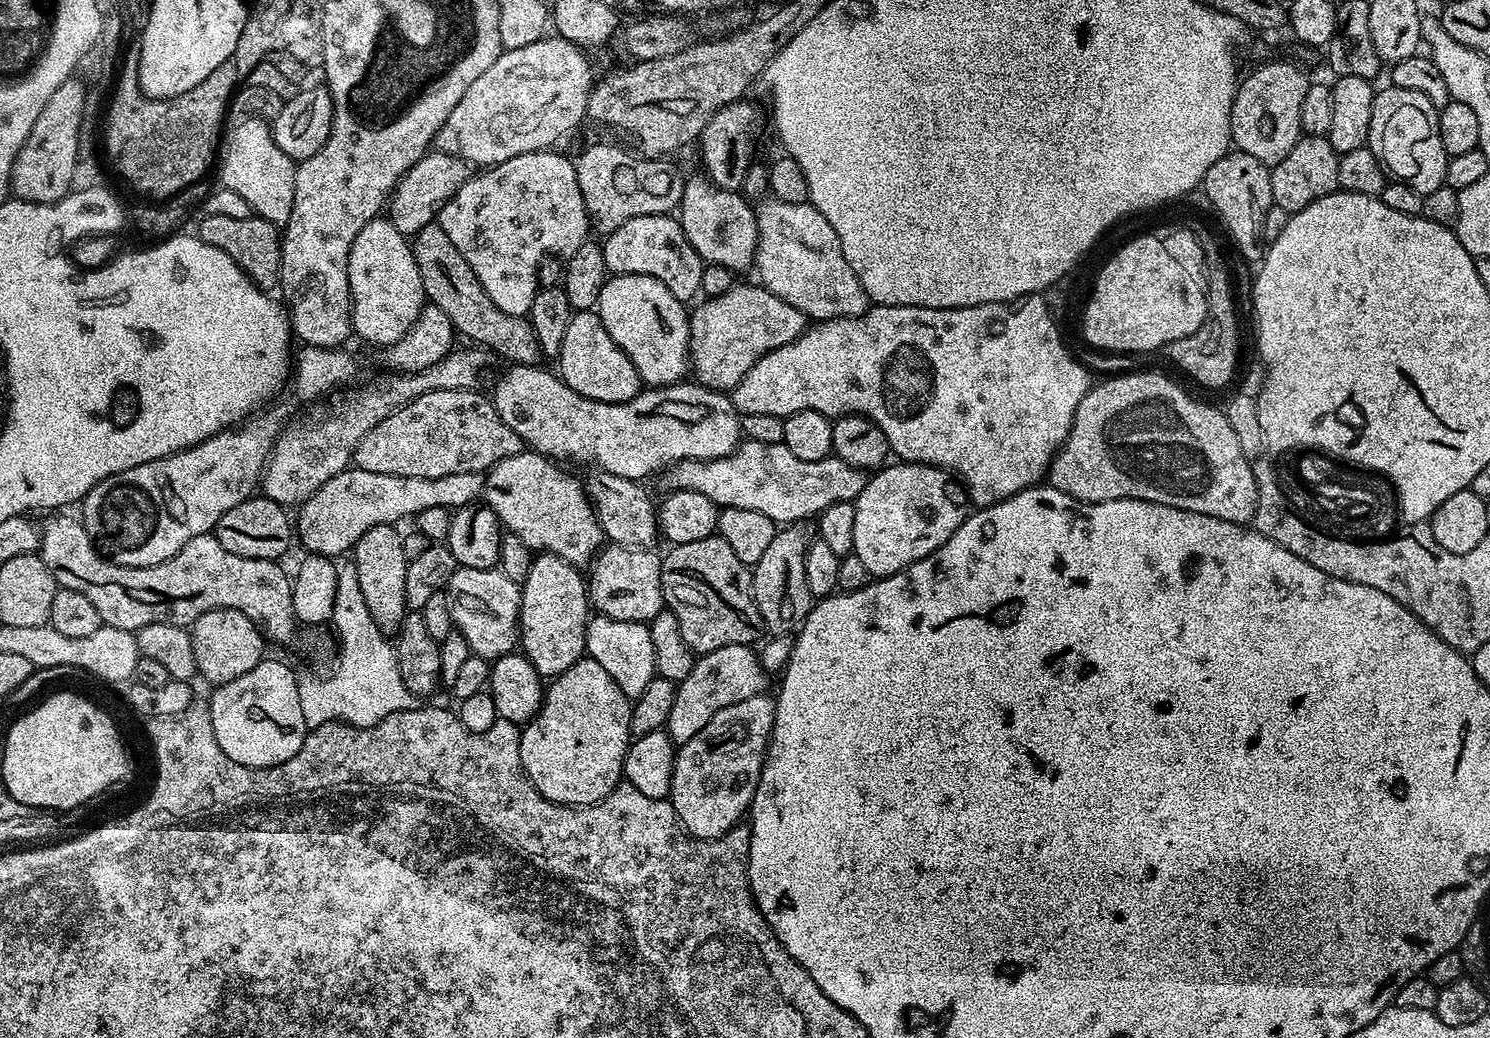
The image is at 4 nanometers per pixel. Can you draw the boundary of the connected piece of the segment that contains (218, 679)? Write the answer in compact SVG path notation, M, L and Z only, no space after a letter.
M215 608L199 616L190 626L192 645L196 651L196 671L201 677L219 686L226 682L234 682L234 678L242 678L249 670L254 670L264 659L266 641L264 635L238 610Z

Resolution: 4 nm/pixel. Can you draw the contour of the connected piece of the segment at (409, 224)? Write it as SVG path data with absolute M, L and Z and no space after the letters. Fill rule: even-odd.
M429 151L398 181L386 204L386 216L403 236L412 238L439 217L442 206L461 188L470 175L470 165L459 156Z

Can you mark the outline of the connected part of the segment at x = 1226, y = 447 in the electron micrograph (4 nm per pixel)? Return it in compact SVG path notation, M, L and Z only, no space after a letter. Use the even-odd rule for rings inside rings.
M1132 372L1101 384L1093 383L1082 402L1078 402L1072 429L1060 451L1052 457L1046 480L1051 487L1085 504L1149 500L1243 525L1251 521L1256 509L1256 473L1242 454L1242 446L1238 446L1238 437L1223 411L1187 396L1170 377L1160 372Z

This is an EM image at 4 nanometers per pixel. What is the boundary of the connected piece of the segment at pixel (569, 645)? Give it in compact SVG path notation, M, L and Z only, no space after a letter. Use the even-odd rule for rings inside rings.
M551 554L533 559L520 589L518 644L522 654L544 678L561 676L585 655L586 630L590 619L590 588L575 564Z

